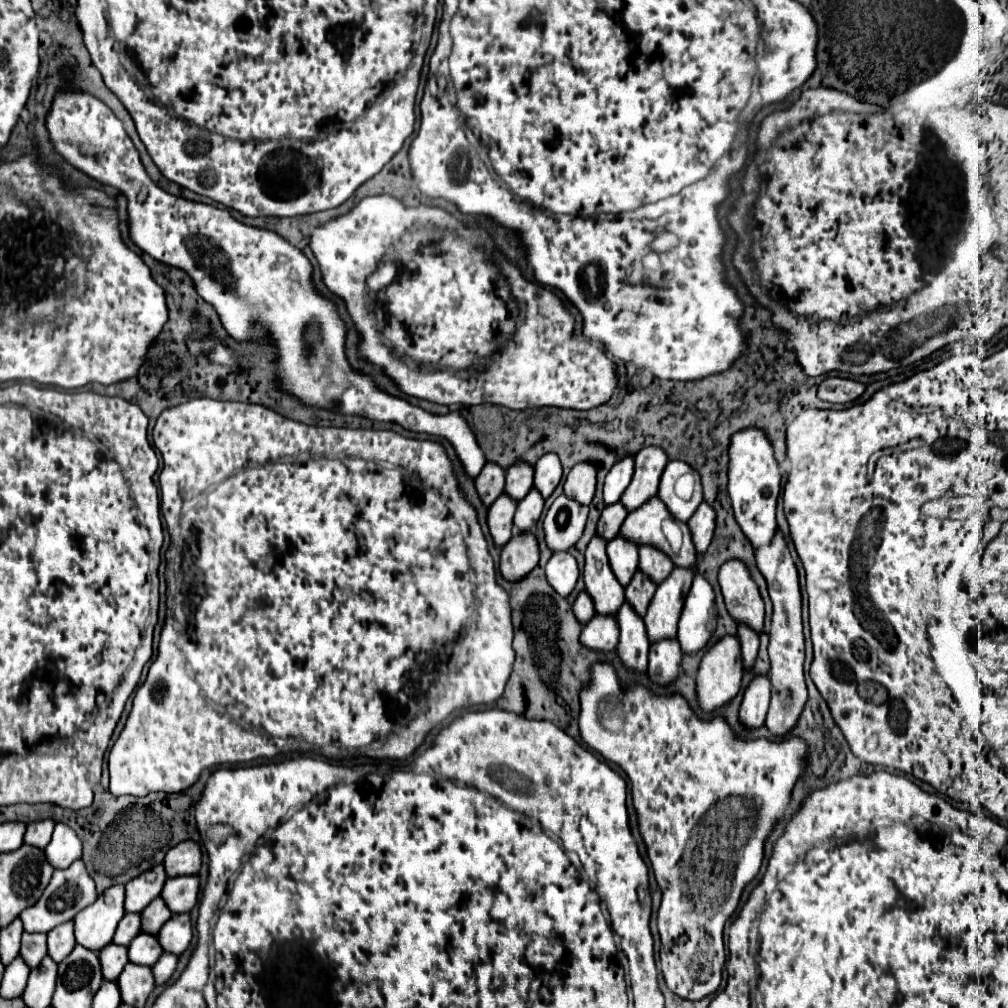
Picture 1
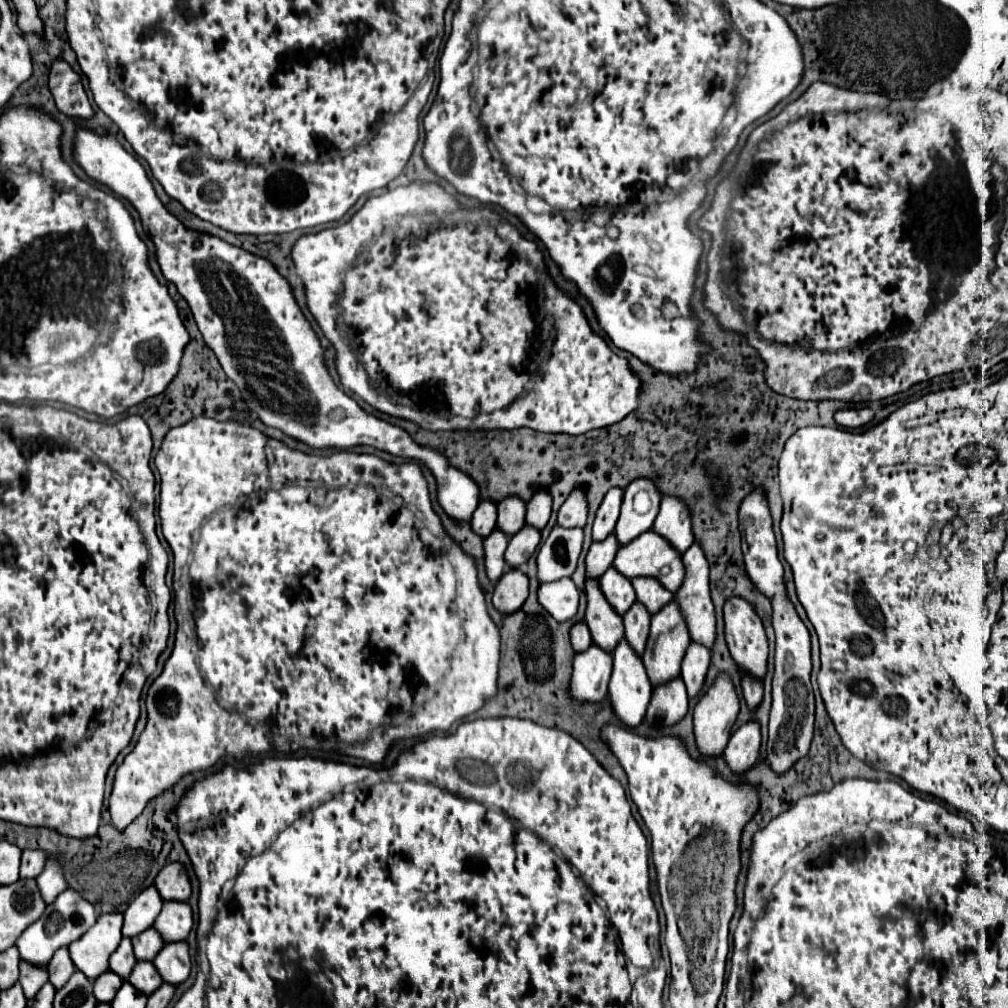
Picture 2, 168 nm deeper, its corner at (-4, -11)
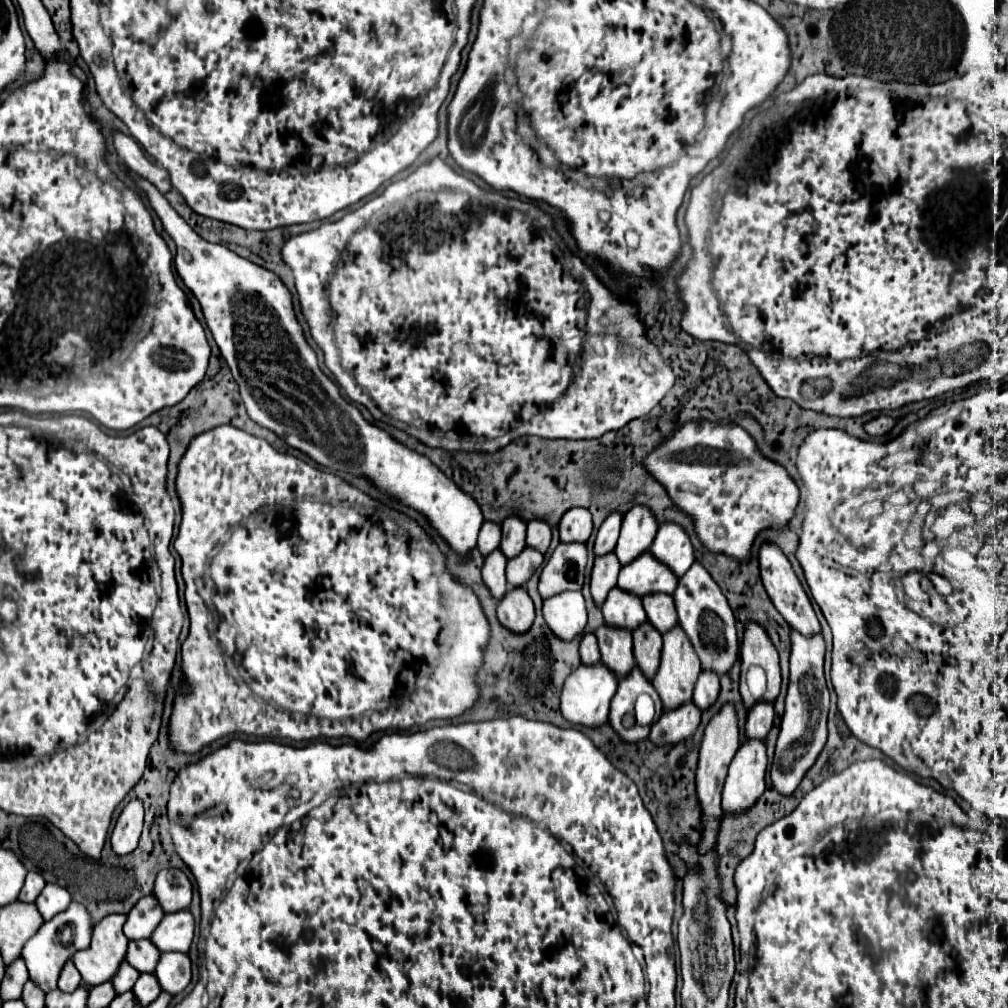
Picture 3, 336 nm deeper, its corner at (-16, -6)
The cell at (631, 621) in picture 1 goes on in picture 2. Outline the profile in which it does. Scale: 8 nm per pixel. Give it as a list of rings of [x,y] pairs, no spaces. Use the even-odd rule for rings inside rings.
[[[620,643],[612,653],[614,669],[608,685],[608,699],[614,715],[628,727],[638,727],[646,715],[646,707],[652,697],[652,685],[648,683],[648,675],[644,675],[644,665],[640,657],[628,647],[628,643]]]

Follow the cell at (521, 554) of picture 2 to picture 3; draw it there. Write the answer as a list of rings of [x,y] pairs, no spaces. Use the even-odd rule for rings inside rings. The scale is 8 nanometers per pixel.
[[[526,546],[520,556],[512,558],[508,562],[508,568],[506,568],[508,584],[524,586],[528,582],[528,578],[534,574],[534,570],[542,564],[542,560],[544,560],[544,554],[540,550],[532,550]]]

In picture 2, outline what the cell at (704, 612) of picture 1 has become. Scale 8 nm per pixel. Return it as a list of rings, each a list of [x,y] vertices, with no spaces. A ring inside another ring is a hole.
[[[690,643],[682,663],[682,681],[686,685],[690,699],[694,699],[700,693],[708,673],[708,665],[710,665],[710,651],[704,651],[704,647]]]

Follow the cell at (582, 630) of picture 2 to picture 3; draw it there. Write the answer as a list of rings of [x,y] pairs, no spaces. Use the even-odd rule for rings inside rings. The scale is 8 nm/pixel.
[[[584,634],[580,640],[580,658],[582,664],[596,664],[600,662],[600,650],[594,634]]]

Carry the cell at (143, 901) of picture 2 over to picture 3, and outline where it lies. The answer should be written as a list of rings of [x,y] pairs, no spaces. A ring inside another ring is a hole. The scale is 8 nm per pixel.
[[[150,896],[142,898],[134,904],[134,908],[128,912],[128,922],[124,924],[124,934],[128,940],[142,940],[150,938],[160,920],[164,918],[164,910],[156,906],[156,900]]]

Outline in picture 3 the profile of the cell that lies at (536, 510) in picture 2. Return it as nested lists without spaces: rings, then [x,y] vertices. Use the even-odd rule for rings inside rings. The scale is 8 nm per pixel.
[[[534,518],[528,522],[528,536],[526,536],[526,546],[538,548],[540,552],[546,552],[552,540],[552,530],[550,524],[542,518]]]

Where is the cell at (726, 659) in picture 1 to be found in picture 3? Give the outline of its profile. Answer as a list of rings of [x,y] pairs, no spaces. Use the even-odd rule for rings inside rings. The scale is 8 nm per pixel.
[[[726,702],[718,714],[712,716],[712,720],[708,722],[706,730],[704,730],[704,738],[702,738],[702,748],[700,748],[700,762],[698,762],[698,770],[696,770],[696,790],[698,790],[698,800],[702,804],[702,814],[704,814],[704,834],[700,840],[700,852],[708,852],[710,848],[716,846],[716,832],[720,826],[720,816],[722,816],[722,808],[720,808],[720,800],[722,800],[722,786],[726,780],[726,770],[736,754],[740,746],[740,732],[738,732],[738,714],[732,702]]]

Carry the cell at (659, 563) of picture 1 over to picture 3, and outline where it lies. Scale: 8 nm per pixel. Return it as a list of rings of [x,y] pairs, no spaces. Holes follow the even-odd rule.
[[[648,594],[648,598],[642,598],[644,610],[648,614],[648,620],[658,632],[668,632],[678,620],[676,620],[676,606],[672,602],[670,594]]]

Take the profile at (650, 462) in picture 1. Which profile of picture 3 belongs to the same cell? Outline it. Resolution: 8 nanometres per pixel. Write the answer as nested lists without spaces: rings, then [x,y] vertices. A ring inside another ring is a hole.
[[[632,506],[632,510],[628,510],[622,520],[620,538],[614,550],[620,564],[624,566],[646,552],[654,542],[656,530],[658,522],[652,518],[652,510],[648,510],[648,506]]]

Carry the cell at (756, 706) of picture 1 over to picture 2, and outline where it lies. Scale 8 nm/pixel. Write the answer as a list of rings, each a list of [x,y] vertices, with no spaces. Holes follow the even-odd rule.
[[[756,721],[744,723],[732,737],[724,751],[724,761],[736,775],[750,771],[760,755],[760,725]]]

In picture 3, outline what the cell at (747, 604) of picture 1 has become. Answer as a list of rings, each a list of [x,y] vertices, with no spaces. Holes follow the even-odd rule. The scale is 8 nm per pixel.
[[[752,622],[752,626],[748,626],[748,630],[744,630],[744,638],[742,638],[742,648],[740,648],[740,660],[742,660],[742,676],[740,676],[740,694],[742,700],[746,704],[746,708],[754,706],[754,696],[748,690],[746,684],[746,672],[752,664],[762,666],[766,670],[768,676],[768,690],[764,692],[762,700],[764,702],[774,702],[778,692],[780,692],[780,664],[778,664],[778,652],[772,646],[772,642],[768,642],[768,634],[764,634],[762,626],[756,626],[756,622]]]

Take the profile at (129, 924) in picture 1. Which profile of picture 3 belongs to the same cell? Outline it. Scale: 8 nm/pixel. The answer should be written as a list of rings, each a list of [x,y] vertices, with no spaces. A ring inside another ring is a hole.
[[[122,962],[122,964],[120,964],[120,970],[116,972],[116,976],[114,976],[114,980],[112,980],[116,994],[128,992],[128,990],[134,986],[134,982],[136,982],[138,976],[140,976],[138,970],[132,970],[126,962]]]

